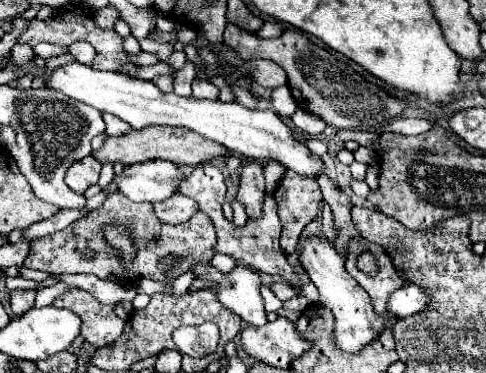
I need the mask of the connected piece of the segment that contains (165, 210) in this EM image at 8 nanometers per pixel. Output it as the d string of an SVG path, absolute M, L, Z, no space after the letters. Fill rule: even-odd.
M175 194L169 200L155 204L157 218L167 224L187 222L197 210L199 210L199 206L195 204L195 200L191 200L189 196L183 196L183 194Z

